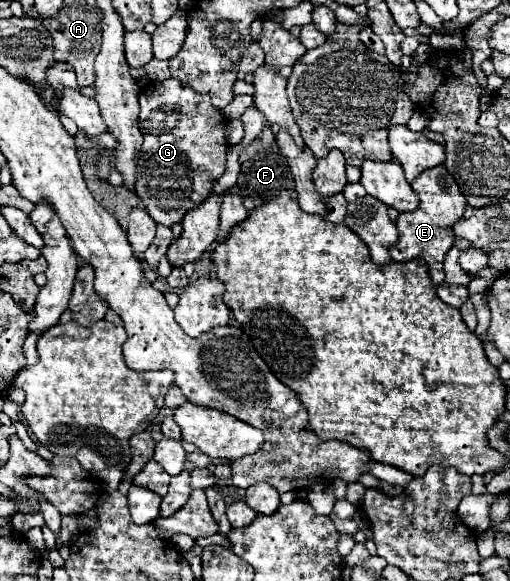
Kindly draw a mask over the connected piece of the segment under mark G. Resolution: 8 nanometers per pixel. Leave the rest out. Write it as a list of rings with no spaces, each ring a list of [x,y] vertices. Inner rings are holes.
[[[175,78],[149,82],[139,94],[139,104],[143,154],[139,154],[137,194],[157,224],[173,226],[181,222],[189,208],[195,208],[209,196],[211,180],[223,174],[229,148],[225,138],[227,120],[209,102],[209,96],[177,84]]]

